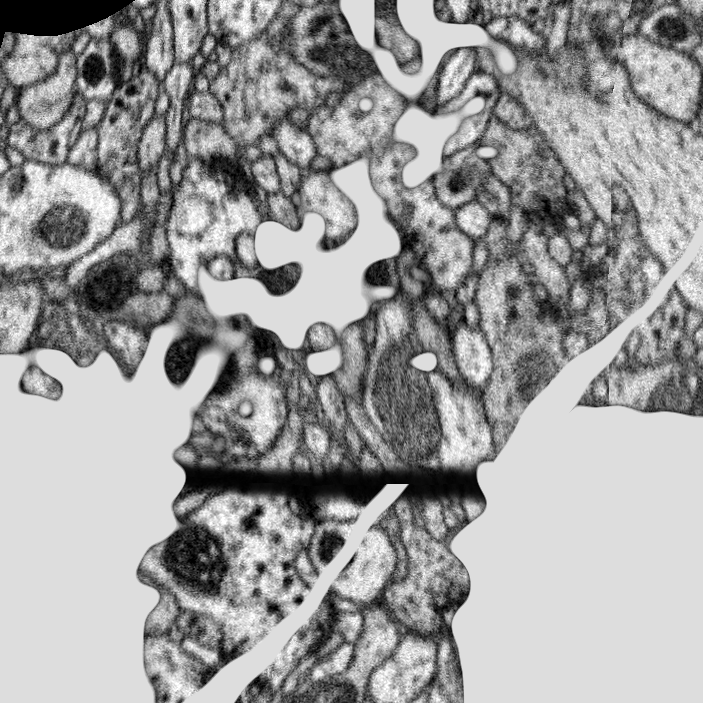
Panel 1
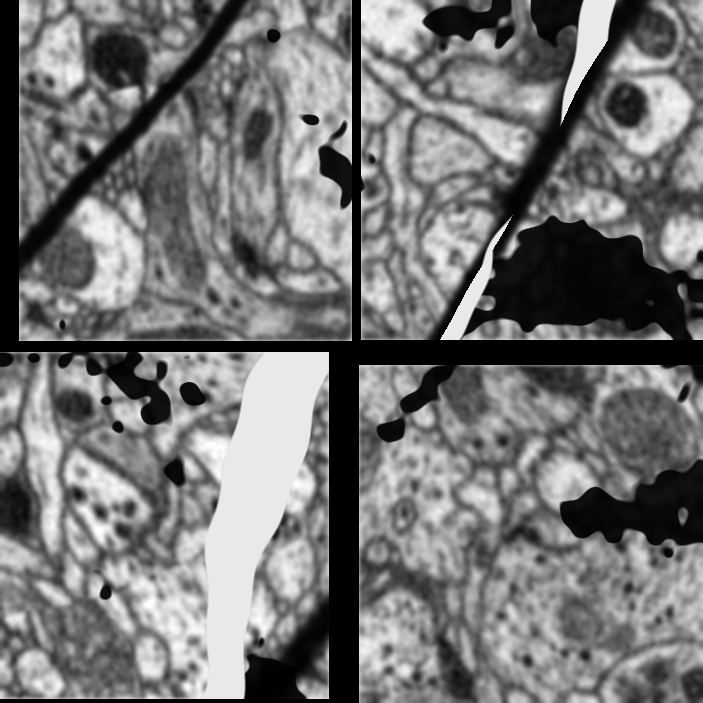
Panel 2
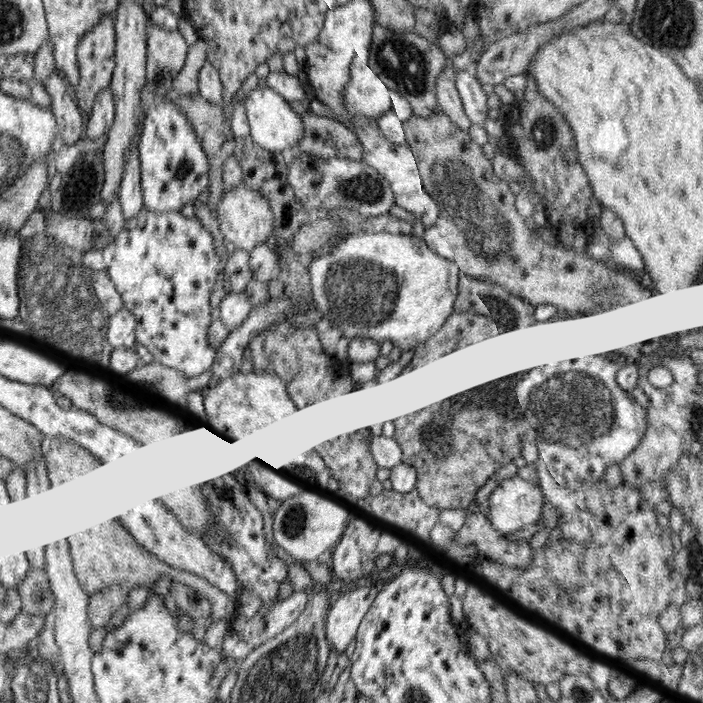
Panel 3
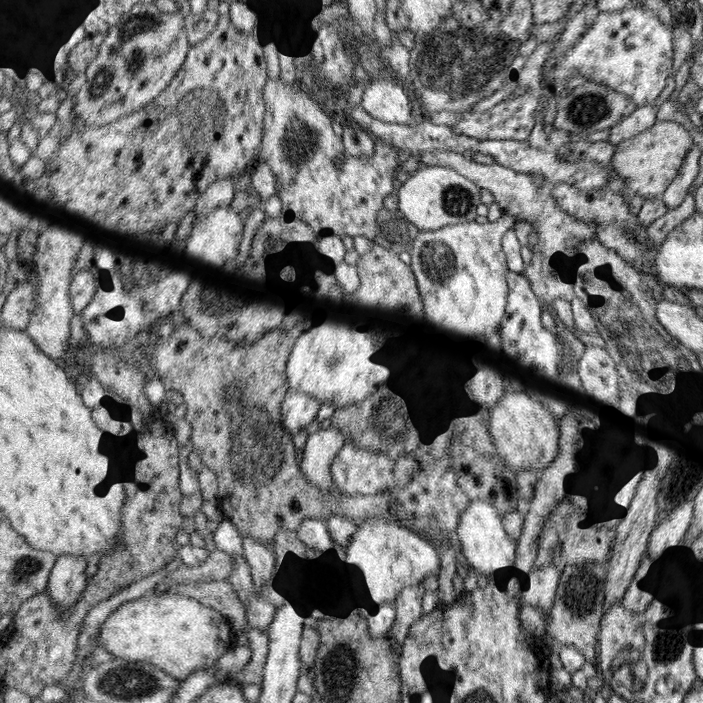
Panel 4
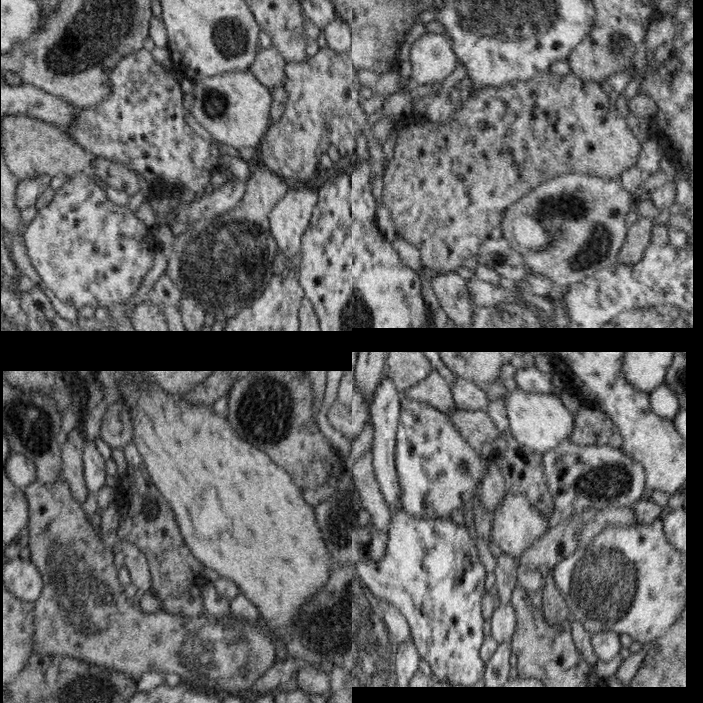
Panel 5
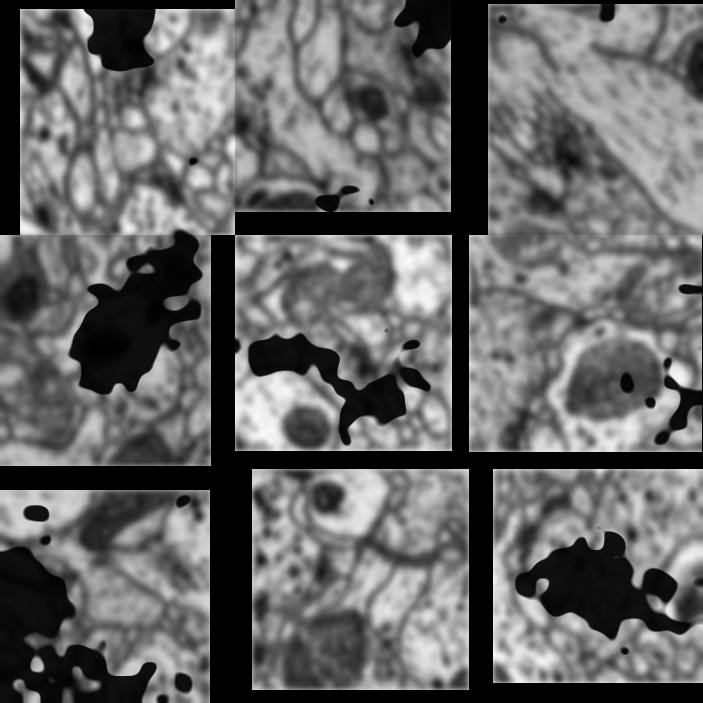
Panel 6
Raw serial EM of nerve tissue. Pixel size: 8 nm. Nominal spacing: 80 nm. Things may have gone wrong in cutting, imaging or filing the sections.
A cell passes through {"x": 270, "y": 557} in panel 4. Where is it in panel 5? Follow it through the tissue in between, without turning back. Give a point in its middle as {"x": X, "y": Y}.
{"x": 73, "y": 449}

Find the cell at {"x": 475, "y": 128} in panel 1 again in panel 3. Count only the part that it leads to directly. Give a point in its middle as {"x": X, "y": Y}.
{"x": 371, "y": 91}

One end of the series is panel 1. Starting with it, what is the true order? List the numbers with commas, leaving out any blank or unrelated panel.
1, 6, 5, 3, 2, 4

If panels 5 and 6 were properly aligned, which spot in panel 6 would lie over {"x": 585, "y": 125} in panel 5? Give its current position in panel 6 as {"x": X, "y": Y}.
{"x": 701, "y": 484}

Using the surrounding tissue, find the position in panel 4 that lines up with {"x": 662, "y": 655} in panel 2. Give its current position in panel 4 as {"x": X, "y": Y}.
{"x": 123, "y": 106}

